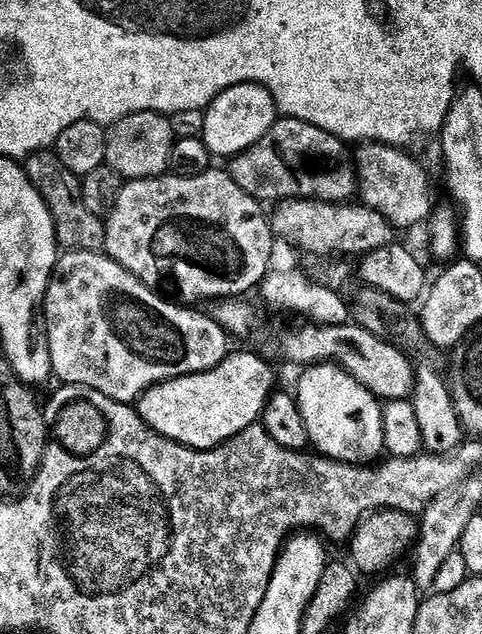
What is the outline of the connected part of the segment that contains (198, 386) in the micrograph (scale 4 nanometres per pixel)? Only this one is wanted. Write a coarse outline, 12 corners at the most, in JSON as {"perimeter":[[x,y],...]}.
{"perimeter":[[240,351],[138,400],[159,435],[210,451],[261,422],[276,375]]}

